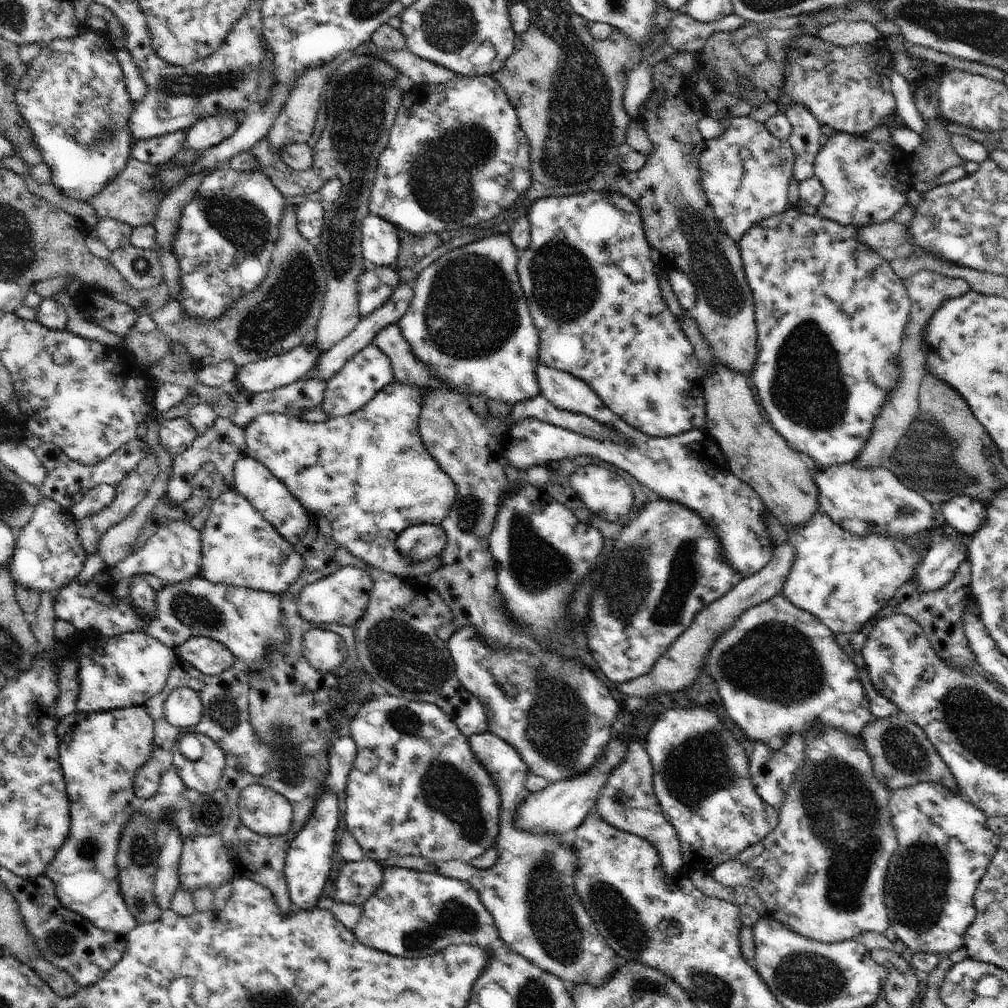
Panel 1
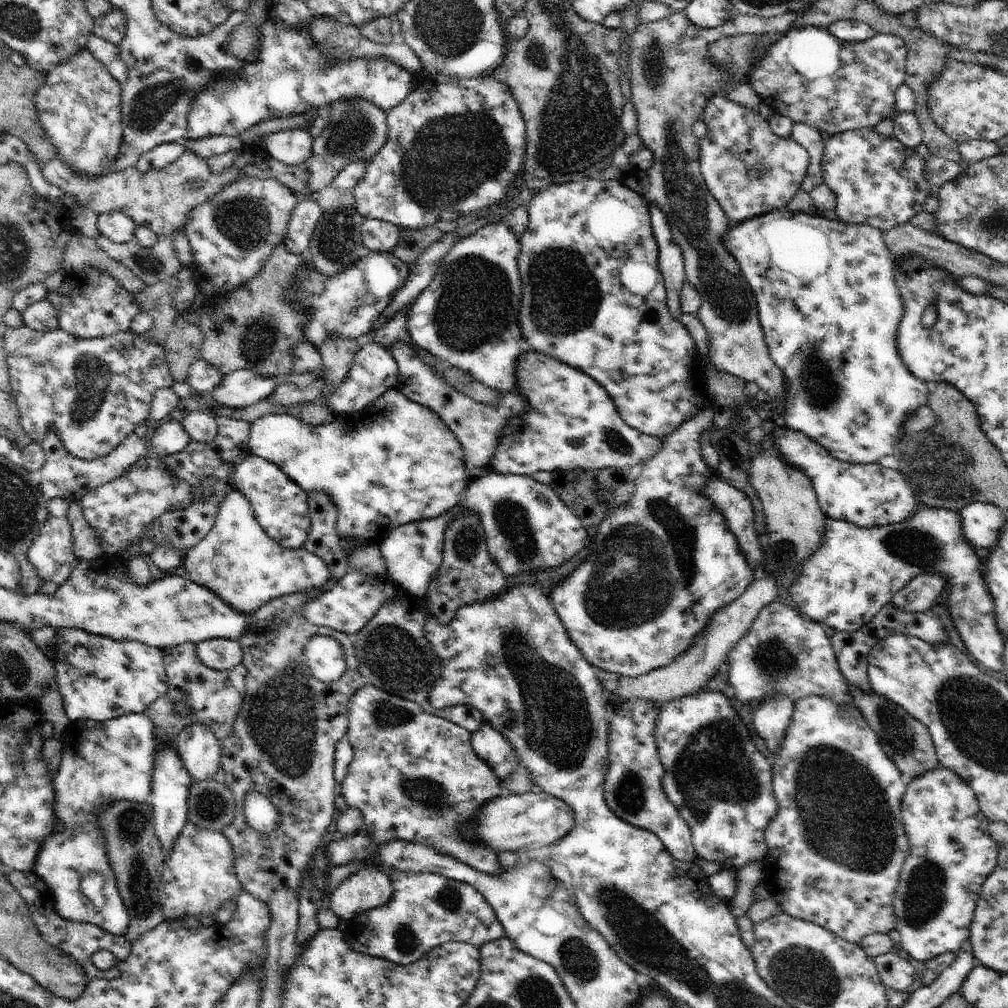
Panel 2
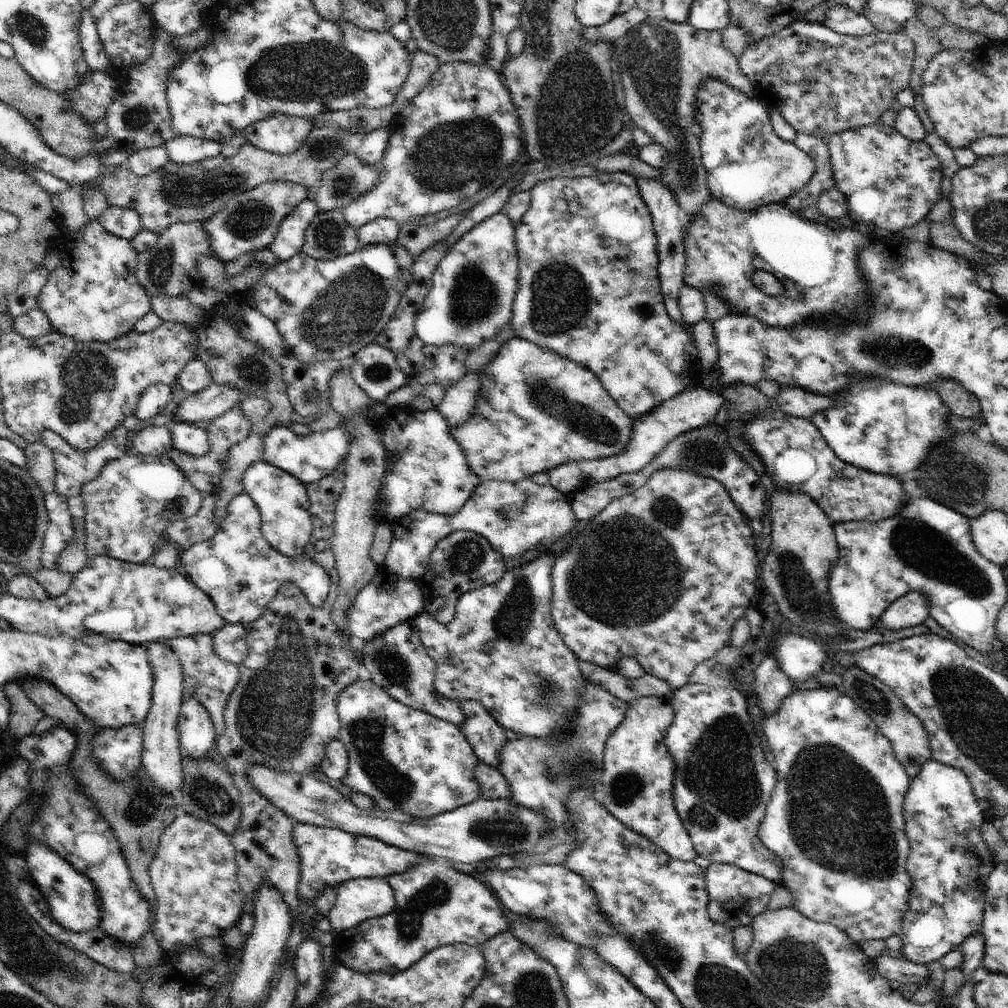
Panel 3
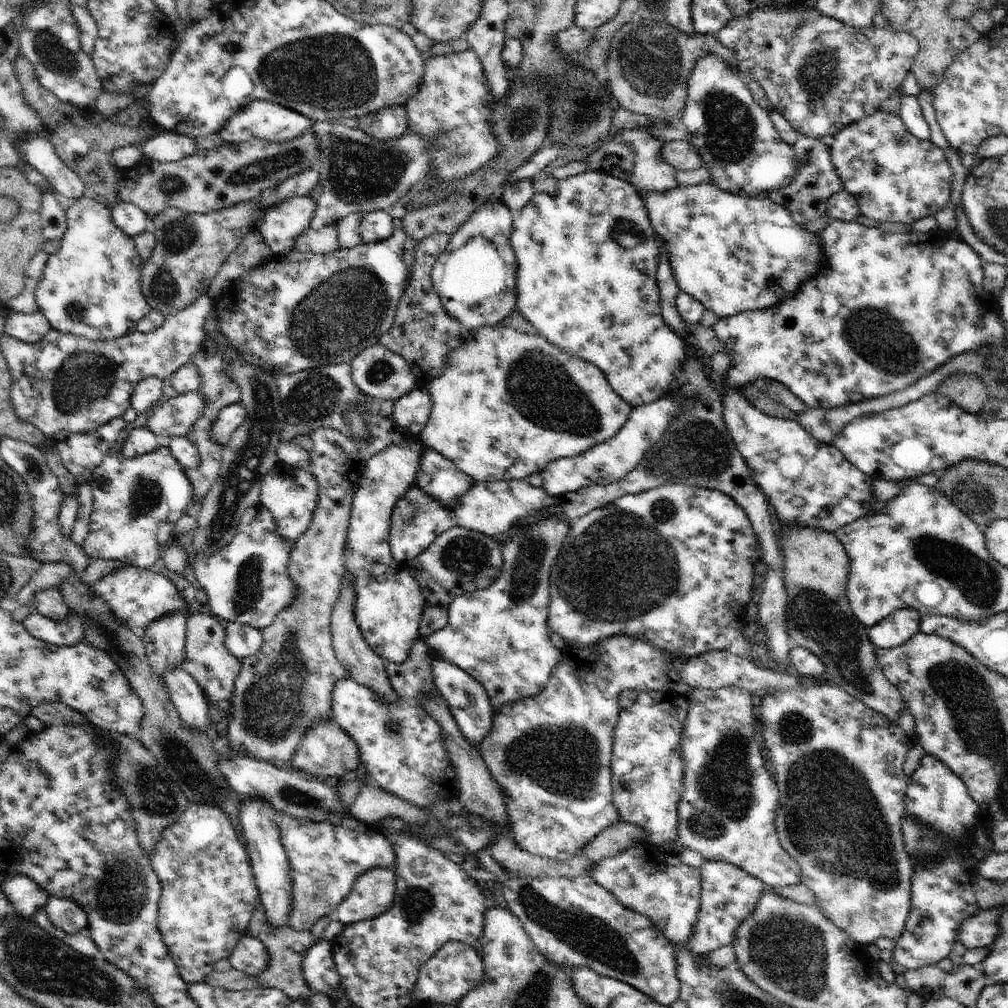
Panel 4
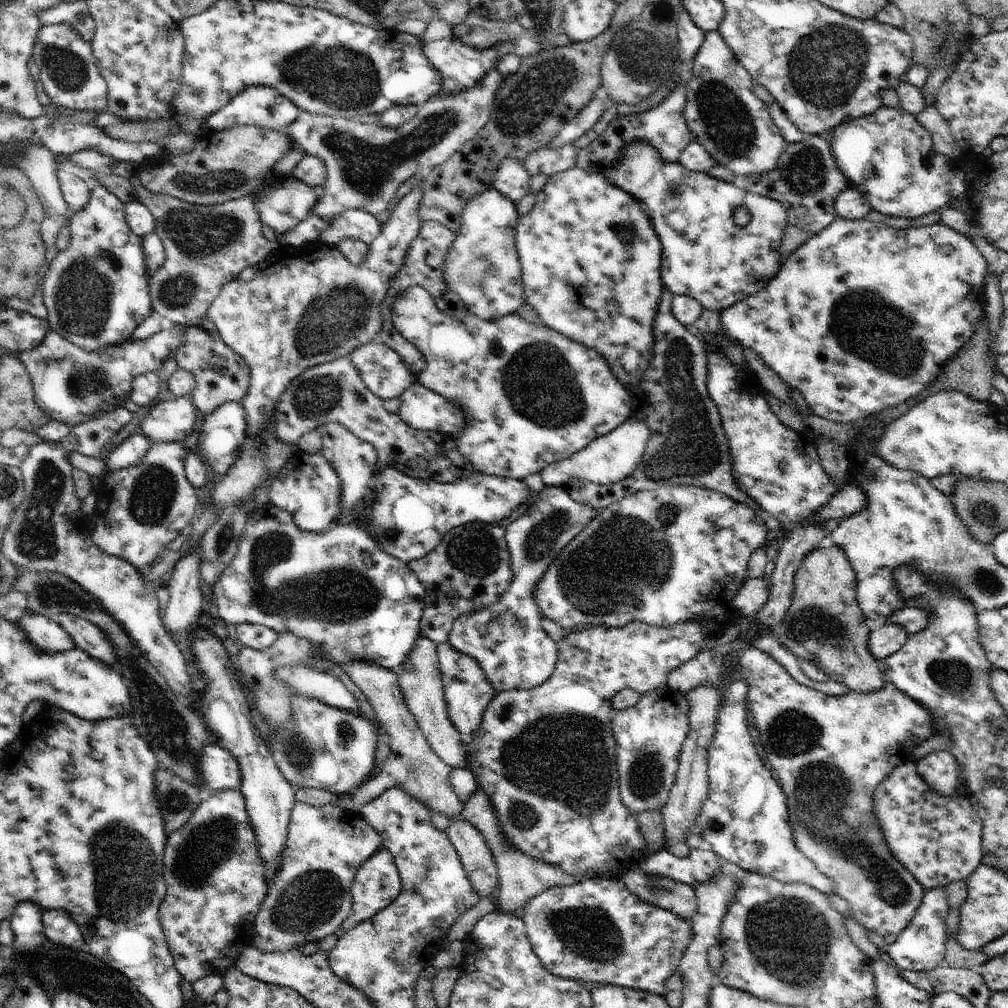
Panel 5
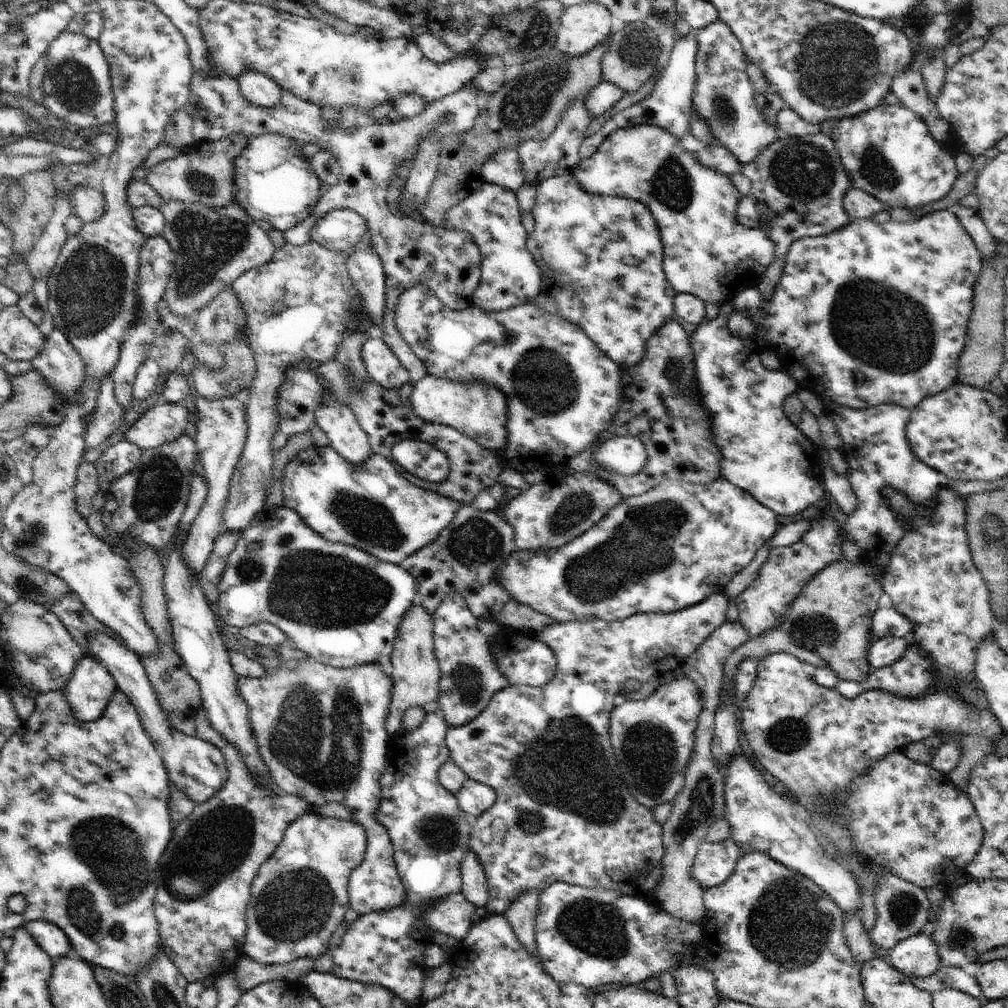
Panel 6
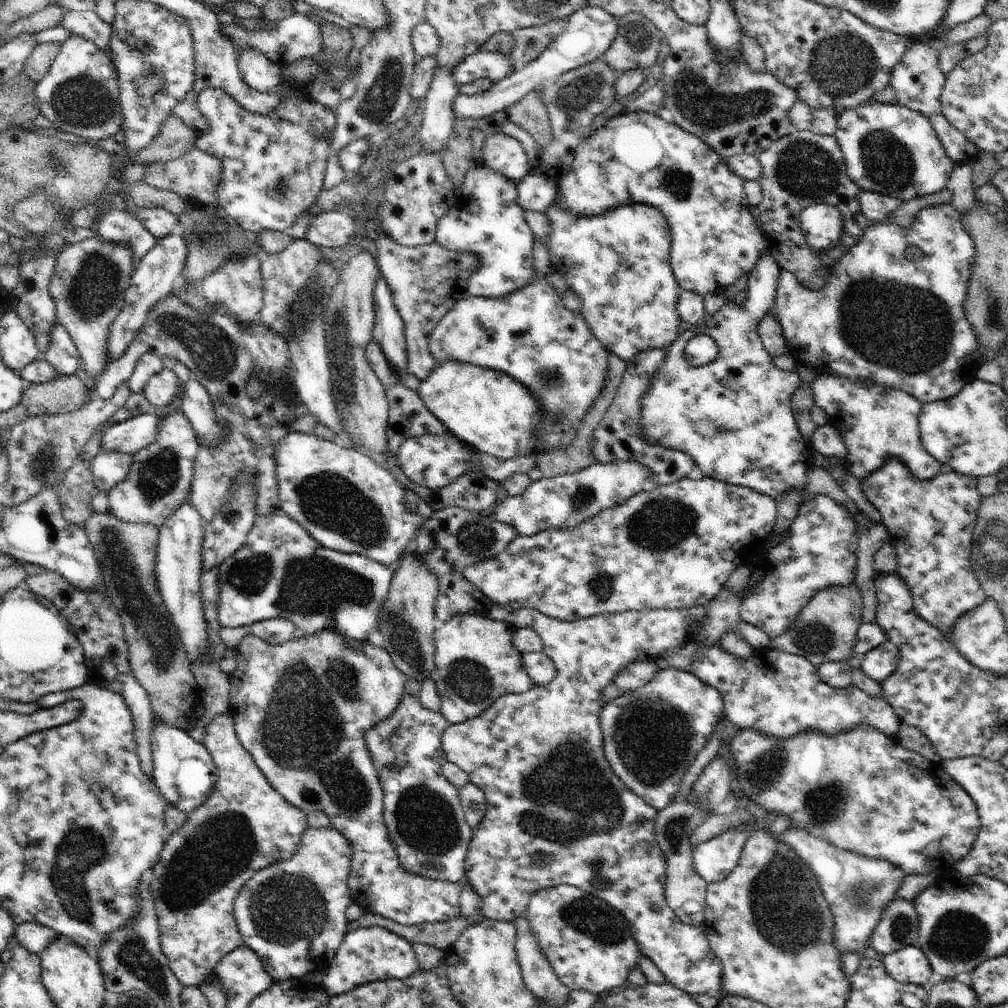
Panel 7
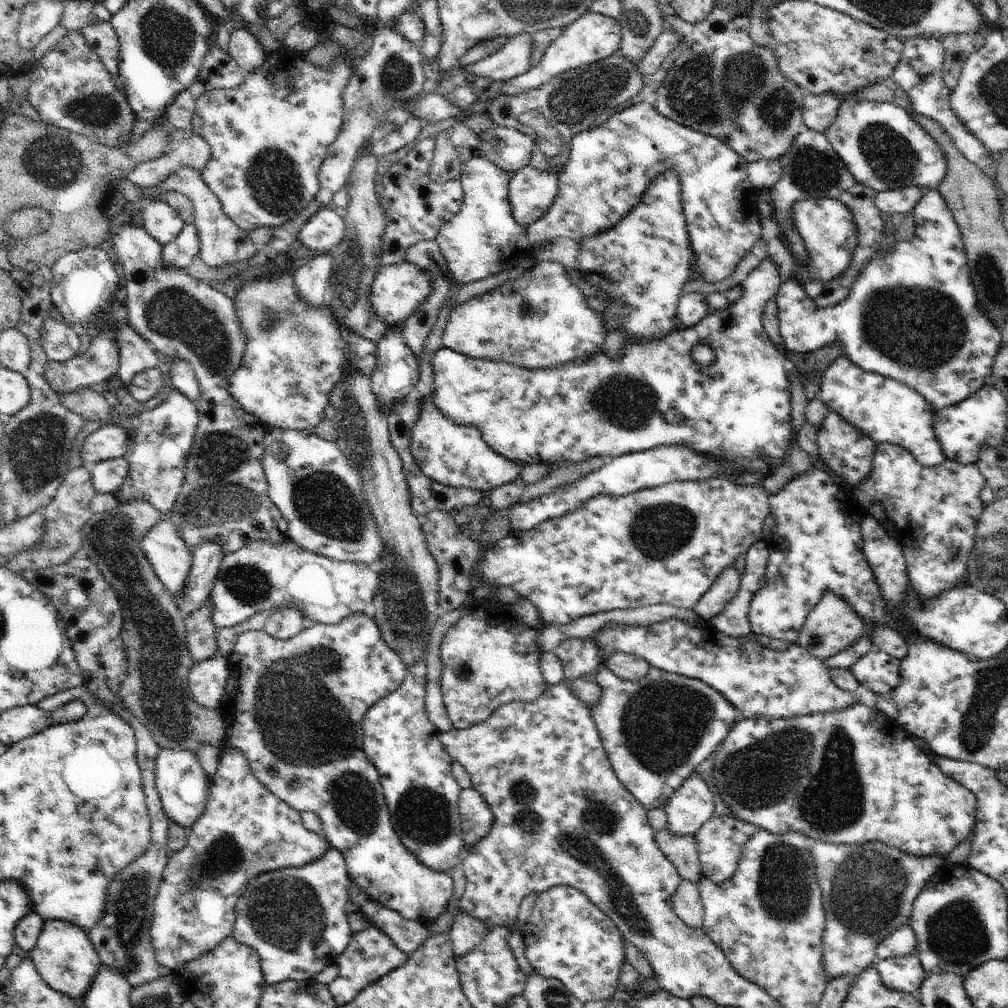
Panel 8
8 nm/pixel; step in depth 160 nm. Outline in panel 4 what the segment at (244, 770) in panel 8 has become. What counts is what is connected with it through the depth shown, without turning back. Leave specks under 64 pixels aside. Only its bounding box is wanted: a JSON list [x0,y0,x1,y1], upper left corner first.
[150,803,261,986]

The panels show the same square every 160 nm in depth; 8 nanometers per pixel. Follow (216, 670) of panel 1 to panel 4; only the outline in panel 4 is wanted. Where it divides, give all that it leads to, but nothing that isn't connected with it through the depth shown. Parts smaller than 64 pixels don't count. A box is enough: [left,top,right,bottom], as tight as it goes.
[225,621,263,660]

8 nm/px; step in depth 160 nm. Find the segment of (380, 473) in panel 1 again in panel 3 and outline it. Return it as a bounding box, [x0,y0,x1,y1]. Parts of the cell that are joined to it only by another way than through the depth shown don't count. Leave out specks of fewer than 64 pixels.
[263,405,481,521]

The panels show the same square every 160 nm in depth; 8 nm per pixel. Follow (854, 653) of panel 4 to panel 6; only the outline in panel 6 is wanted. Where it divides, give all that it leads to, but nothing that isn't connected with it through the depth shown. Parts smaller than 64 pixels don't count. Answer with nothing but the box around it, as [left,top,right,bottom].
[716,560,885,711]

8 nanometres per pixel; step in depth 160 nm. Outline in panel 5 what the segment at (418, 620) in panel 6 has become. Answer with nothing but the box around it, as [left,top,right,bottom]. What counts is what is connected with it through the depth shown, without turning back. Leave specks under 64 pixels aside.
[398,634,467,769]

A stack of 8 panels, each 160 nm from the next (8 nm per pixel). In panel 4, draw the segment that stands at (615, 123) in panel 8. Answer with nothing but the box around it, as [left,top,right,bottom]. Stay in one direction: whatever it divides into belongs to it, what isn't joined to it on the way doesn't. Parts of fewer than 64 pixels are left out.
[642,181,824,319]

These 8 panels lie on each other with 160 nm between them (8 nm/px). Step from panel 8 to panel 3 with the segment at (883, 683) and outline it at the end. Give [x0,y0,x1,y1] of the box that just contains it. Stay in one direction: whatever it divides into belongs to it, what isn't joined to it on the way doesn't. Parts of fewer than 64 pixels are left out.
[880,591,929,632]

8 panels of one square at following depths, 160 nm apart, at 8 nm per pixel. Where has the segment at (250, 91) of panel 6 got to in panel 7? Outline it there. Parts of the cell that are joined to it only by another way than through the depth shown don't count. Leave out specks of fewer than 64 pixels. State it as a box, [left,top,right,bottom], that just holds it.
[237,49,284,92]

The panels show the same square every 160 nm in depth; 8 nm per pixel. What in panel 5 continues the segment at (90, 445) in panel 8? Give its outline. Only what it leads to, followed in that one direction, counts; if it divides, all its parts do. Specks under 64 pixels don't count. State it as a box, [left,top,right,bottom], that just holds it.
[138,396,196,443]

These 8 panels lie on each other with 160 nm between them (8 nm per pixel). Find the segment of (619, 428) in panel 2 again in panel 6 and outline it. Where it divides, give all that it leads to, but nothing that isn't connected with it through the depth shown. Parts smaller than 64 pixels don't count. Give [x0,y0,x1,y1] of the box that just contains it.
[395,285,622,475]

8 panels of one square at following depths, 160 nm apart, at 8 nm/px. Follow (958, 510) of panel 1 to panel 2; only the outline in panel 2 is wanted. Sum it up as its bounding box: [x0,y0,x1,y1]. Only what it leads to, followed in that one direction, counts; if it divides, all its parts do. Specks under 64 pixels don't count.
[960,503,1007,551]

